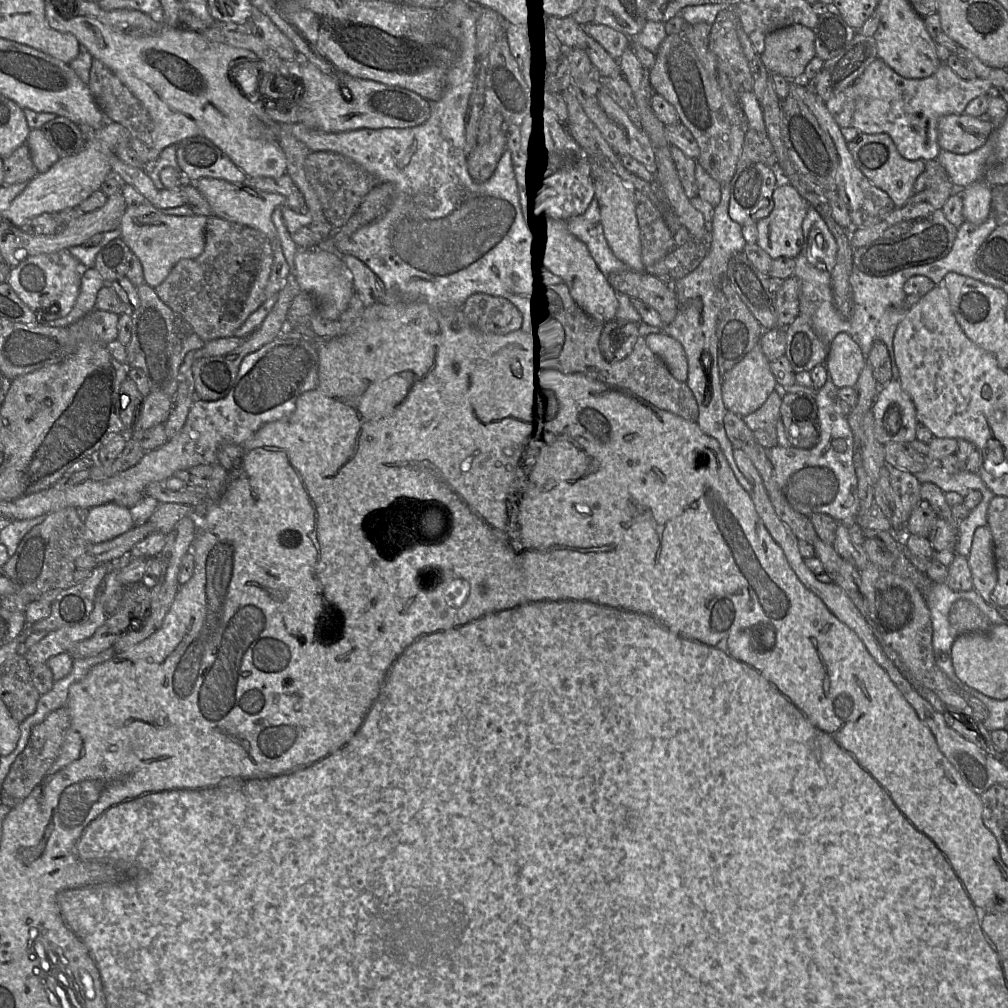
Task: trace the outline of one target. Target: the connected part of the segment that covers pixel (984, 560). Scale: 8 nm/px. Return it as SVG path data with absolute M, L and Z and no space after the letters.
M987 526L975 530L967 561L974 590L987 604L992 605L991 594L997 583L997 570L993 537Z

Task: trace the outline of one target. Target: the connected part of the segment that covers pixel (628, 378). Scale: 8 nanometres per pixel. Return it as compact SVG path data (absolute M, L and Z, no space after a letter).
M566 285L548 287L538 291L530 300L526 313L522 315L521 331L529 339L532 351L549 365L571 373L581 373L608 385L627 390L662 410L676 414L689 422L698 419L697 401L685 382L676 380L666 364L655 355L646 343L645 336L640 335L632 352L623 360L608 362L602 355L599 340L604 324L585 313L572 298Z

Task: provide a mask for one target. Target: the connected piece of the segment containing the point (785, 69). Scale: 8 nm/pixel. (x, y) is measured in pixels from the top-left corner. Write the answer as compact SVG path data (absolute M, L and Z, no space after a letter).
M794 24L768 34L760 55L767 70L792 81L802 79L805 67L816 56L812 29Z

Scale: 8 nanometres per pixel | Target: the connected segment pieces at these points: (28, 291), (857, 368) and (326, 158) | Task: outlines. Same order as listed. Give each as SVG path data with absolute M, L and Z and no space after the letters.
M60 250L57 252L53 253L43 253L43 254L38 254L34 256L27 257L25 260L21 261L18 265L15 267L12 267L10 269L10 272L8 274L8 277L5 282L7 282L10 287L14 290L14 292L17 294L17 296L20 298L20 300L27 305L32 311L34 312L42 312L42 318L45 320L45 312L53 312L53 313L58 313L55 316L59 316L59 318L66 317L73 309L76 300L79 296L80 293L80 287L81 287L81 280L82 280L82 275L84 269L89 269L89 268L84 268L82 264L79 262L77 258L75 258L73 255L71 255L68 250Z
M839 333L828 348L824 365L829 379L838 387L854 387L866 365L859 345L846 333Z
M311 152L305 160L305 174L333 229L341 228L355 213L364 197L382 181L352 159L335 152Z

